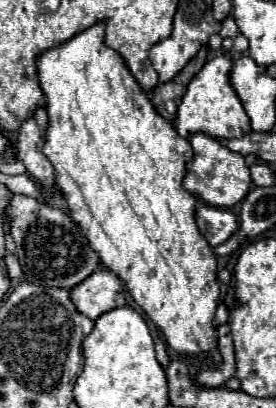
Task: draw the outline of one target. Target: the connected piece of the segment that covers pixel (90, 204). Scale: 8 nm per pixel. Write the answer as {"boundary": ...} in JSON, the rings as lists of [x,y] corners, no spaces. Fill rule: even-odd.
{"boundary":[[[97,23],[97,25],[93,25],[93,27],[89,27],[89,29],[81,31],[81,33],[77,33],[67,43],[45,51],[37,59],[39,83],[41,83],[41,89],[43,89],[45,97],[47,97],[47,113],[49,113],[49,129],[47,129],[47,141],[45,141],[43,153],[51,161],[51,165],[55,167],[57,185],[59,185],[59,189],[63,191],[63,195],[67,199],[67,207],[69,207],[71,215],[75,217],[75,221],[79,223],[79,227],[87,233],[91,249],[95,249],[95,253],[99,255],[101,263],[109,271],[117,273],[123,279],[123,283],[129,289],[129,293],[135,299],[135,303],[161,329],[161,333],[165,335],[167,345],[173,351],[177,351],[179,355],[197,355],[197,357],[203,357],[203,361],[209,367],[217,367],[219,361],[221,361],[219,359],[219,349],[217,349],[217,329],[213,325],[217,303],[219,303],[219,295],[221,295],[219,283],[217,283],[217,257],[215,257],[215,251],[211,249],[211,245],[207,243],[207,239],[199,233],[197,223],[195,223],[195,213],[197,213],[197,201],[199,201],[199,197],[195,193],[189,193],[183,187],[183,179],[187,175],[187,163],[193,159],[193,149],[191,149],[191,145],[189,145],[187,139],[179,137],[179,133],[175,131],[175,127],[171,123],[167,123],[163,117],[159,117],[159,113],[155,113],[155,107],[151,105],[149,97],[139,89],[137,81],[133,79],[133,75],[125,67],[125,63],[119,57],[119,53],[115,53],[113,49],[105,47],[103,35],[105,35],[103,23]]]}

